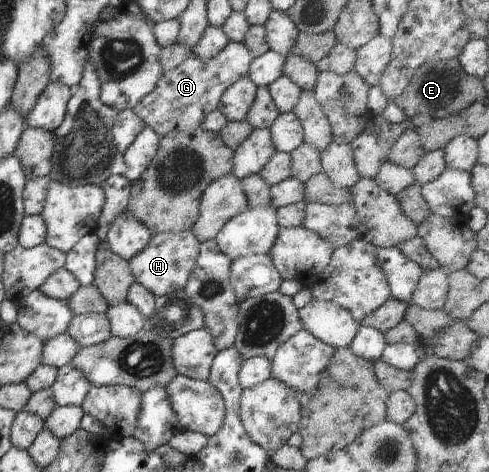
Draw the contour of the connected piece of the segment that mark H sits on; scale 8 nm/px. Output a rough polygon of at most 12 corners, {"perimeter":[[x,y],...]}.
{"perimeter":[[192,231],[151,235],[128,262],[155,297],[183,290],[200,252]]}

